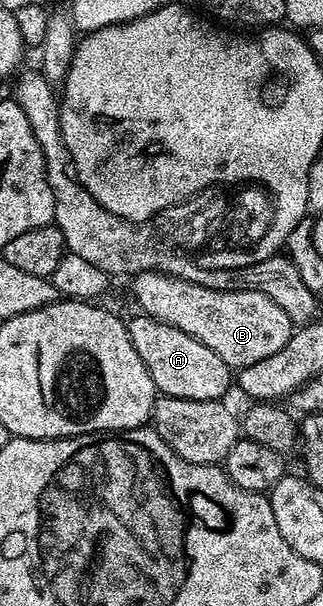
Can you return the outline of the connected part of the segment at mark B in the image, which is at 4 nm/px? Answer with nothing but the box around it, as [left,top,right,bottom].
[131,270,295,368]

